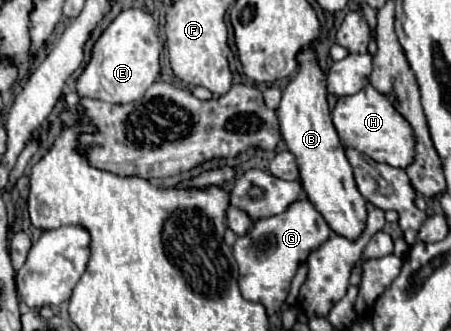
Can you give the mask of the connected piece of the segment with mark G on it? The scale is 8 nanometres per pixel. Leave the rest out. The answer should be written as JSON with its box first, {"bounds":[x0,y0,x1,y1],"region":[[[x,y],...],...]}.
{"bounds":[234,198,332,314],"region":[[[306,198],[290,204],[280,216],[256,220],[252,232],[248,232],[248,236],[236,238],[234,244],[234,258],[240,268],[240,290],[244,298],[260,302],[266,306],[268,314],[276,314],[288,296],[290,282],[300,262],[304,262],[312,250],[320,248],[330,234],[332,230]]]}

